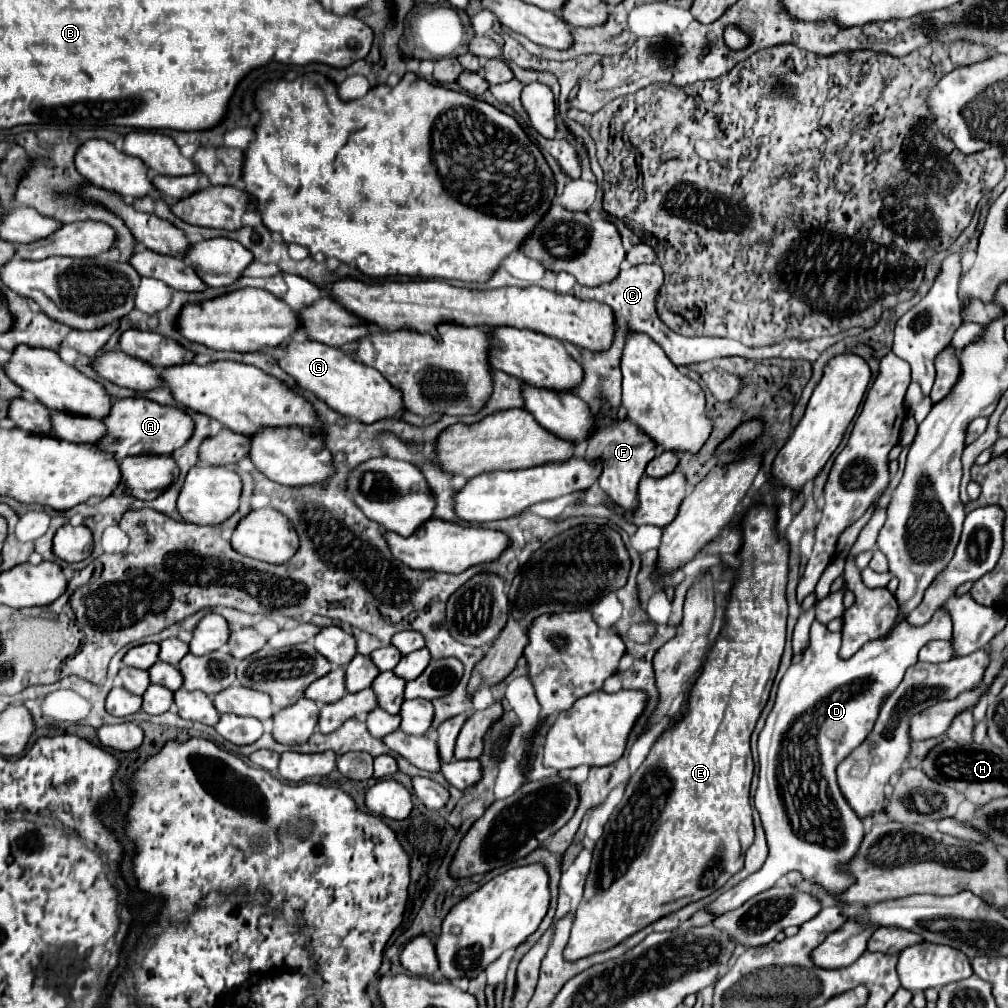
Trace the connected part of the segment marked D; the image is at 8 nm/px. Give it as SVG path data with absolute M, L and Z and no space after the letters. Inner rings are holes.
M940 608L932 616L932 620L926 622L924 626L912 626L904 620L896 628L892 628L886 636L864 644L848 660L842 660L838 654L840 650L838 632L830 632L824 624L814 620L810 634L812 634L812 640L806 648L806 654L802 654L802 662L790 666L784 678L780 680L776 704L758 738L760 780L758 780L758 788L754 796L754 806L760 812L770 854L764 866L758 872L754 872L754 876L748 876L746 880L742 880L742 884L730 888L728 892L720 894L712 904L704 906L704 910L716 916L728 910L734 910L742 902L756 896L758 892L772 888L780 876L792 870L802 872L804 880L816 880L826 890L830 890L830 894L838 894L842 892L842 888L848 888L852 884L850 876L840 874L836 866L842 862L848 862L850 856L854 856L864 836L864 824L862 824L862 818L850 808L850 804L846 802L846 798L842 796L838 788L836 766L868 738L880 714L880 708L886 702L886 696L890 696L894 688L902 682L906 670L918 662L918 650L922 648L922 644L930 640L950 640L952 620L946 608Z

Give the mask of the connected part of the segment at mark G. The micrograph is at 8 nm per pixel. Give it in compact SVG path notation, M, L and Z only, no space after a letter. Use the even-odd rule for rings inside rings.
M314 340L290 342L282 348L284 348L284 356L278 358L278 366L302 390L316 394L316 398L326 402L332 410L340 412L342 416L360 420L364 424L372 424L382 418L392 418L402 408L402 396L398 396L396 388L390 388L386 378L376 368L356 362L340 348L326 346Z

